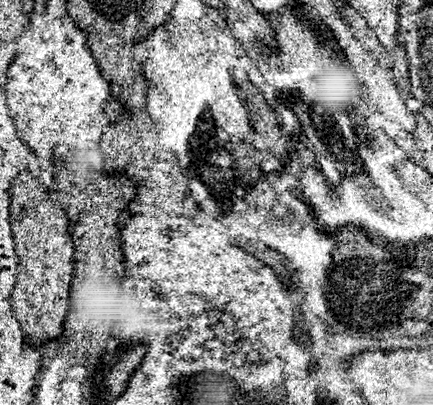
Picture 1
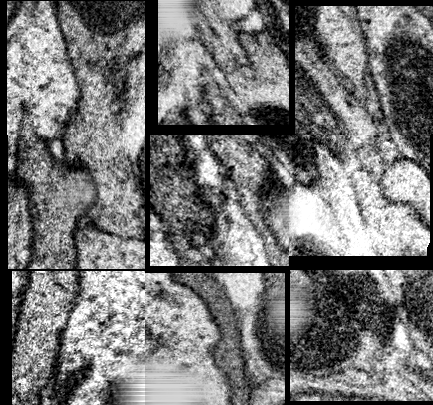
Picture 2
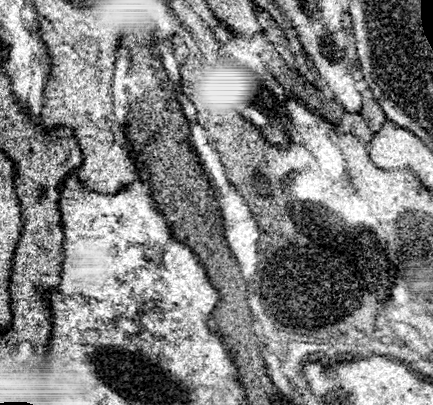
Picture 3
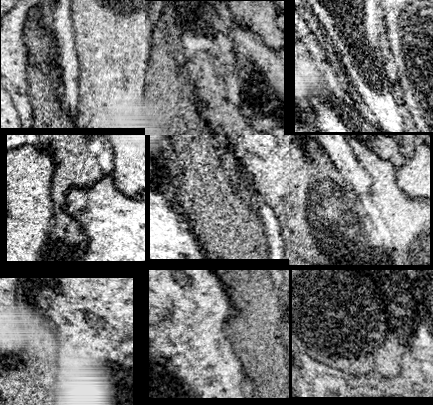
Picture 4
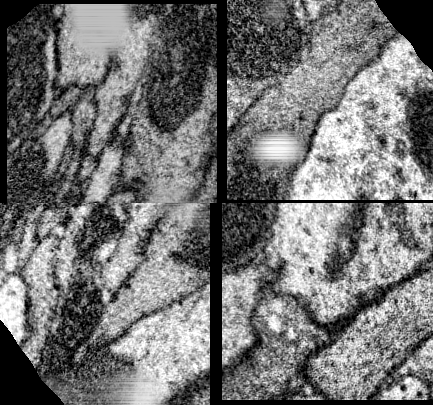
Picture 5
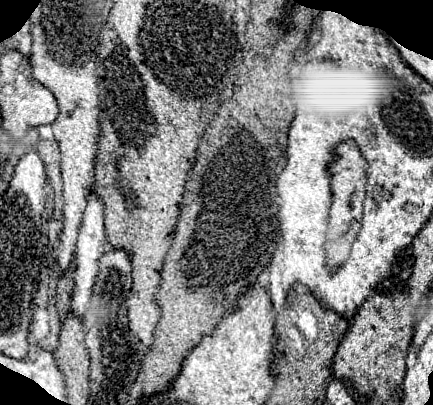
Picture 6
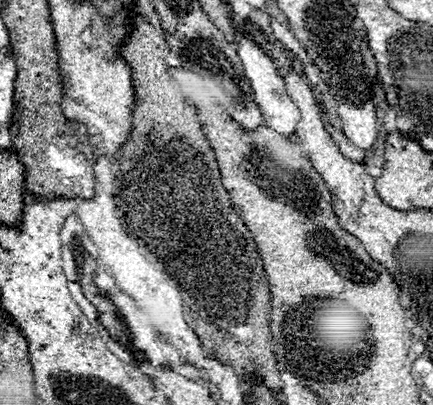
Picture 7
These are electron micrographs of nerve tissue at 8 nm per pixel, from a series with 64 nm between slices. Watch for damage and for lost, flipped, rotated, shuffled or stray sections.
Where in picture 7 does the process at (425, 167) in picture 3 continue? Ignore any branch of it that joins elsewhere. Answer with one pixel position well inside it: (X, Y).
(412, 179)

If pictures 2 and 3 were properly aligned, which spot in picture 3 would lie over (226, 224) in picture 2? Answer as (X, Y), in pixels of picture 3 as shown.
(212, 183)

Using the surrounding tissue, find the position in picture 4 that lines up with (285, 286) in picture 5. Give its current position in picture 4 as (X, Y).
(112, 176)

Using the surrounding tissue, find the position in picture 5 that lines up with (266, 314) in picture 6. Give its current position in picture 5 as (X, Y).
(242, 306)

